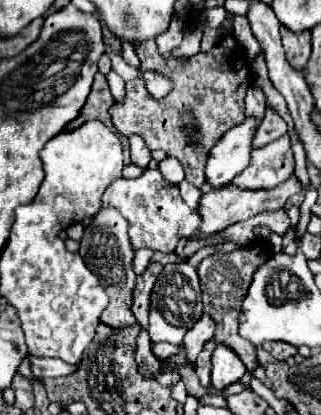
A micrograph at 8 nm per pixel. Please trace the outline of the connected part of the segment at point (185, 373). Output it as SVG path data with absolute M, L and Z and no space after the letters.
M177 366L177 371L186 386L187 393L198 399L205 394L221 395L223 392L223 390L215 390L213 387L203 388L199 382L195 369L190 366Z

